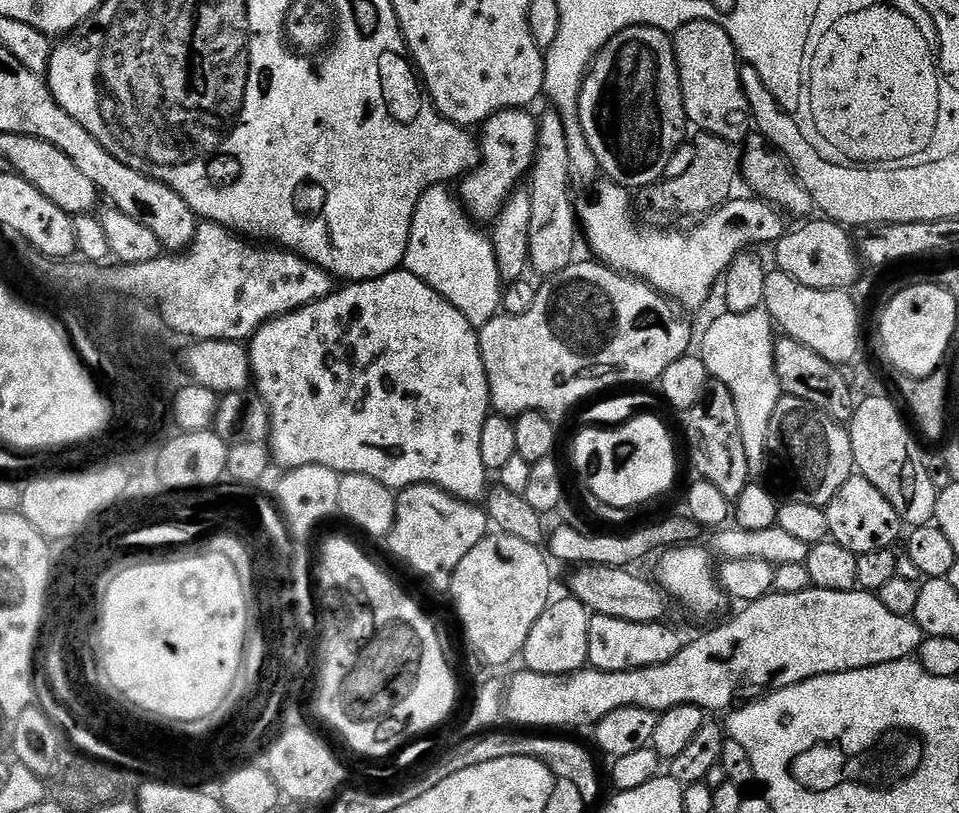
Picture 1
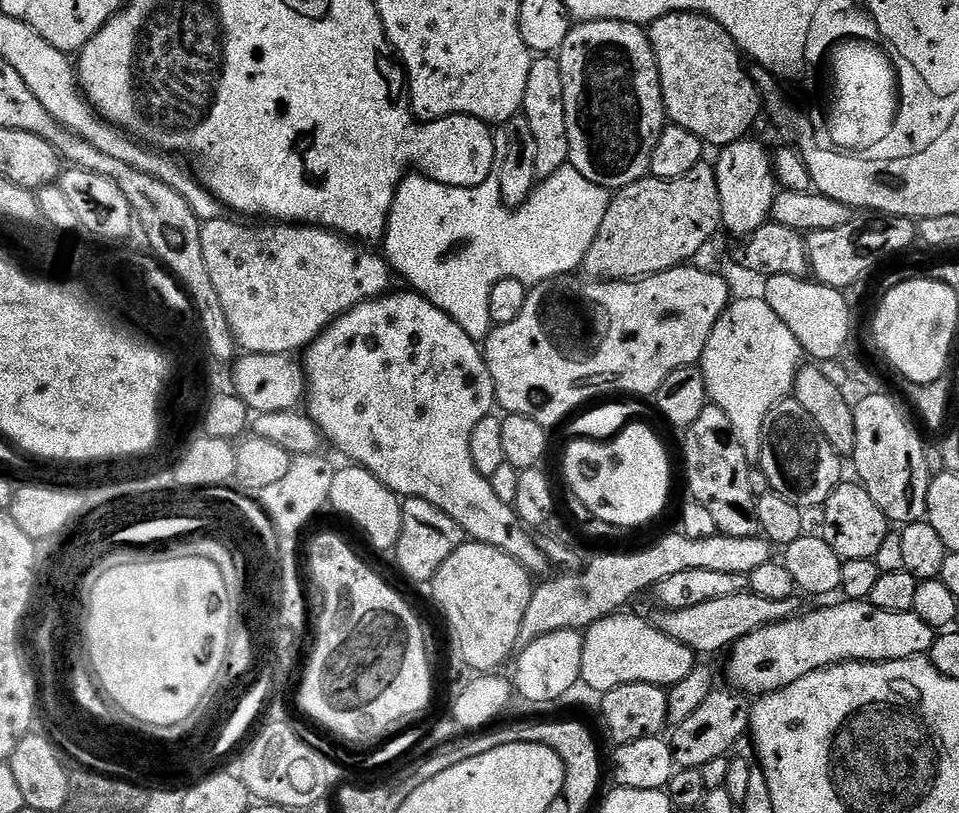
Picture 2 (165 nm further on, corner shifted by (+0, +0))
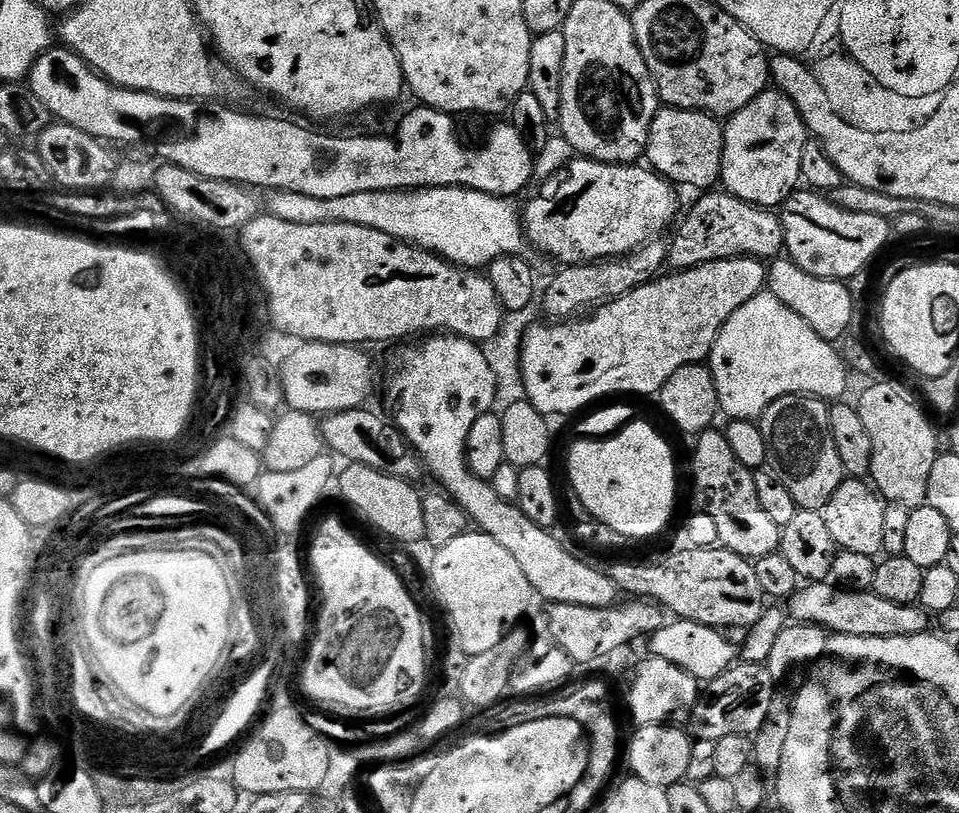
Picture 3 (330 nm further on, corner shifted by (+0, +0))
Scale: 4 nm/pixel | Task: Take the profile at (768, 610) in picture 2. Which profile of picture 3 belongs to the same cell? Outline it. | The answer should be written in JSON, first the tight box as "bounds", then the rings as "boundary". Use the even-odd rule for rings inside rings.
{"bounds":[786,582,929,638],"boundary":[[[832,582],[805,583],[795,594],[787,597],[786,612],[797,624],[817,624],[837,636],[894,638],[922,636],[929,631],[929,613],[919,604],[890,602],[877,592],[853,592],[851,588],[842,588]]]}

